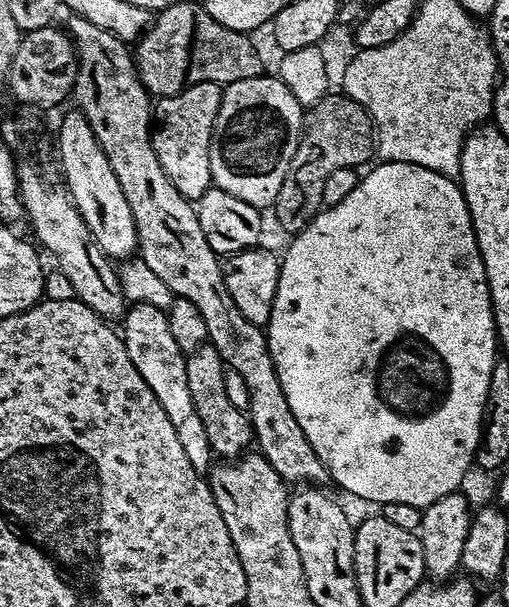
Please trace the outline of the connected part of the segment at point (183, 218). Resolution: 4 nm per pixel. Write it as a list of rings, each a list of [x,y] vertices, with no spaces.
[[[76,16],[68,20],[70,22],[67,30],[76,45],[78,60],[72,97],[77,98],[76,105],[91,124],[99,146],[103,148],[103,152],[107,152],[107,160],[111,160],[111,168],[115,176],[119,176],[119,188],[123,188],[123,196],[127,196],[127,204],[131,204],[131,216],[137,229],[139,256],[147,264],[147,268],[151,268],[151,272],[155,272],[155,276],[159,276],[159,280],[163,280],[163,284],[171,288],[176,297],[191,300],[191,304],[195,304],[195,308],[203,312],[209,342],[219,352],[226,367],[243,376],[243,381],[249,389],[247,417],[253,425],[255,446],[271,464],[271,468],[275,468],[275,472],[279,472],[279,476],[289,484],[321,484],[321,481],[326,481],[327,478],[325,465],[317,459],[315,448],[311,448],[307,436],[303,436],[303,428],[299,428],[299,420],[295,420],[295,412],[291,412],[291,404],[287,404],[287,396],[283,396],[283,384],[279,384],[279,376],[275,372],[266,331],[251,324],[251,320],[247,320],[247,316],[243,316],[243,312],[235,308],[235,300],[231,300],[231,292],[227,292],[227,284],[223,280],[222,259],[211,248],[211,244],[207,244],[203,228],[199,228],[196,205],[181,195],[179,188],[175,188],[175,184],[163,170],[159,156],[155,154],[151,129],[155,122],[155,106],[137,73],[137,63],[130,47],[120,42],[111,32],[95,28],[95,24],[87,20]]]

